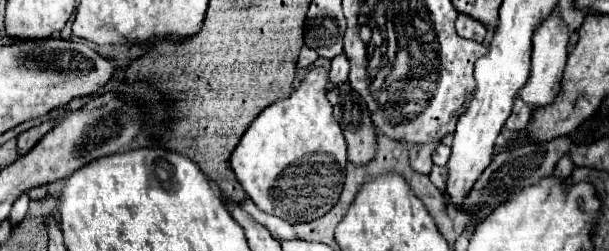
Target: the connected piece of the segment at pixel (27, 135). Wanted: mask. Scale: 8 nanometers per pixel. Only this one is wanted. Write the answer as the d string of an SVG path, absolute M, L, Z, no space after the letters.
M46 121L46 123L42 123L42 125L38 125L38 127L32 127L32 129L28 129L28 131L24 131L22 135L18 135L18 139L16 139L16 143L18 143L18 155L22 157L22 155L26 155L50 129L54 127L54 121Z

